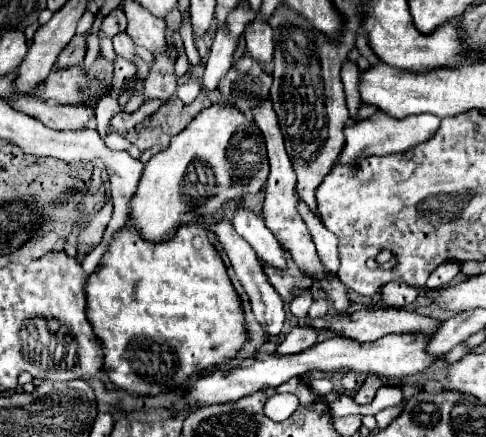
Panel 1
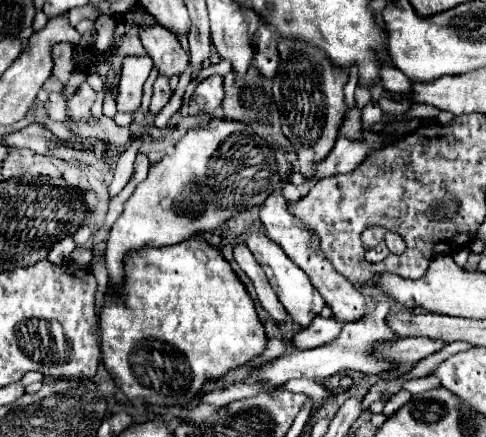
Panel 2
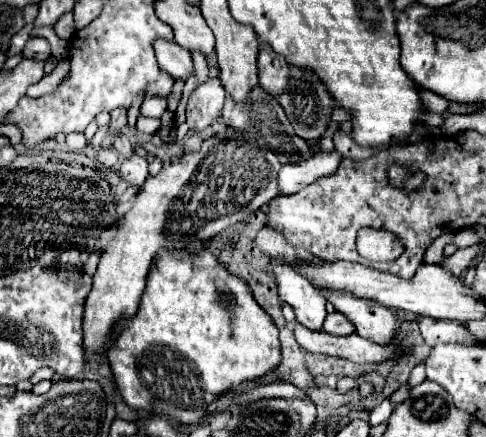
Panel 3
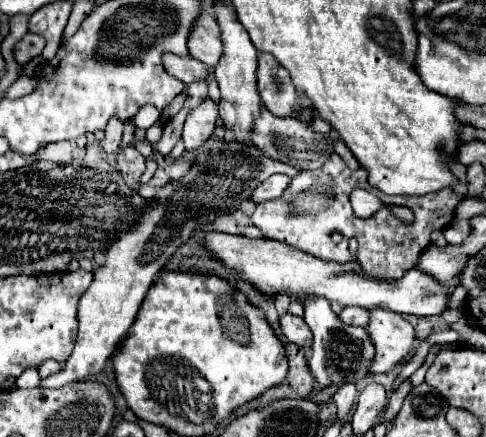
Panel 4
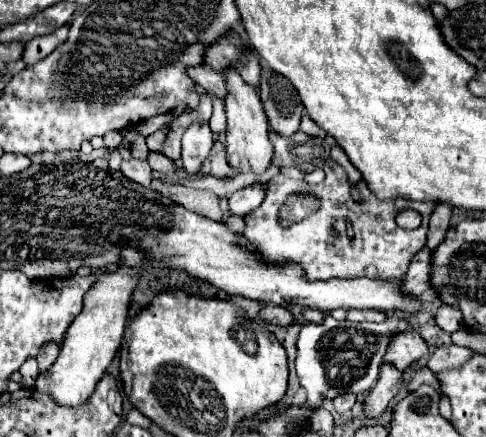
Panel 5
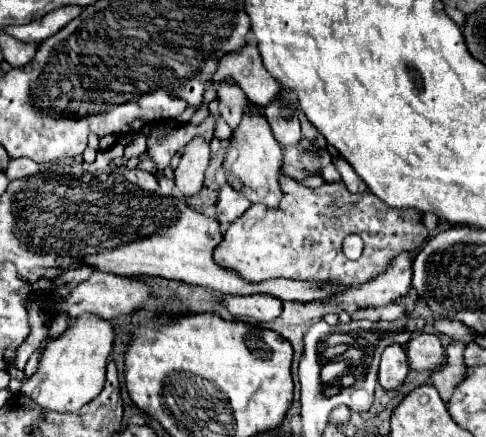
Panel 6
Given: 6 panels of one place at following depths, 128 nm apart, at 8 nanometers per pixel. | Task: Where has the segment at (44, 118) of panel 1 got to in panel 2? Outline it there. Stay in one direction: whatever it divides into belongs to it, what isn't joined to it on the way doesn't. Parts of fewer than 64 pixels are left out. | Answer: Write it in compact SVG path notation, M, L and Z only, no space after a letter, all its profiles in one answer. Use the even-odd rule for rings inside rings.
M90 116L86 122L70 122L66 120L68 130L78 138L90 138L90 140L104 140L104 142L120 142L120 128L114 124L112 118Z

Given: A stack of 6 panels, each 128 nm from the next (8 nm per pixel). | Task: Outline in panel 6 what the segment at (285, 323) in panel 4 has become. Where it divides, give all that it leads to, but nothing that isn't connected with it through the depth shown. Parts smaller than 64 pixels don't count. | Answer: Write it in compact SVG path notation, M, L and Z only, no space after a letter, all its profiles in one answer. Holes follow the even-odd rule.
M264 294L226 296L226 308L232 316L252 316L260 322L272 322L282 314L282 302Z

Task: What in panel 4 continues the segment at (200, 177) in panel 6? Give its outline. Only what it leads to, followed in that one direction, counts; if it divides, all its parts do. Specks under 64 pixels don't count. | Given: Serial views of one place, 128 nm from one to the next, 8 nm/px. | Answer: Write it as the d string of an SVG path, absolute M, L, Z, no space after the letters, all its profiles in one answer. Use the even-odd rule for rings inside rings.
M210 96L200 106L192 108L184 122L184 132L182 132L186 150L200 148L208 140L208 136L214 132L216 120L218 120L218 106Z

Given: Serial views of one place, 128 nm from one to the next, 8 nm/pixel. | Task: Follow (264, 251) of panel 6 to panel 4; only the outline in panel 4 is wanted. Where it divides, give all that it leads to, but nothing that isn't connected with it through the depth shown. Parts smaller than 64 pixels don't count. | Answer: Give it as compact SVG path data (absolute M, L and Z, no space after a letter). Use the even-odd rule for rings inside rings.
M332 154L326 164L318 170L304 170L292 178L292 186L284 192L284 196L260 202L252 214L254 226L258 226L270 240L284 242L288 246L300 248L308 254L316 254L320 260L332 262L348 262L350 250L348 240L358 240L358 262L370 276L382 276L388 280L396 280L404 276L418 264L420 254L430 244L430 228L442 230L454 220L456 206L460 196L452 188L442 188L438 194L426 196L386 196L374 190L368 184L368 172L364 168L350 170L338 154ZM312 174L312 180L308 178ZM356 188L364 188L380 196L384 202L382 210L372 214L370 218L356 218L350 206L350 192ZM388 206L408 206L414 212L414 220L404 224L396 218ZM338 230L342 234L342 242L332 242L332 232Z

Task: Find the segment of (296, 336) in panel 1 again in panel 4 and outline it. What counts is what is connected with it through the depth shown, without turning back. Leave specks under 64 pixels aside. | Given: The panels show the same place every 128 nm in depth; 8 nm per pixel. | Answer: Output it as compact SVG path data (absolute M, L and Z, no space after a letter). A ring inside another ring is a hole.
M346 306L346 308L342 308L338 318L350 326L366 326L368 324L368 310L356 308L356 306Z

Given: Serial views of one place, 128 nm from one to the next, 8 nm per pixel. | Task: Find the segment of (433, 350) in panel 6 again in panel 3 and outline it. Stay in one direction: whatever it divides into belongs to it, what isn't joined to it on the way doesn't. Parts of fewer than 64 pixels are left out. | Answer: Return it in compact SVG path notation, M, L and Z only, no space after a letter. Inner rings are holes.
M322 288L322 294L326 296L328 302L334 304L334 308L340 314L344 314L354 324L358 336L376 340L378 344L386 344L388 340L394 338L398 320L388 308L376 304L374 300L358 298L344 290Z

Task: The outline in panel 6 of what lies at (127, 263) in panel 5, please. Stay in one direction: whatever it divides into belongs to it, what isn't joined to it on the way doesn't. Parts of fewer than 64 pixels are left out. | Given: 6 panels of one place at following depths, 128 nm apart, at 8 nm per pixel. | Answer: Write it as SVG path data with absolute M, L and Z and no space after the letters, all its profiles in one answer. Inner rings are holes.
M96 314L78 316L74 322L68 324L66 332L60 338L46 344L46 348L42 350L38 372L22 384L22 394L30 396L36 404L48 410L56 412L80 410L100 394L112 348L114 328L110 320L104 320Z

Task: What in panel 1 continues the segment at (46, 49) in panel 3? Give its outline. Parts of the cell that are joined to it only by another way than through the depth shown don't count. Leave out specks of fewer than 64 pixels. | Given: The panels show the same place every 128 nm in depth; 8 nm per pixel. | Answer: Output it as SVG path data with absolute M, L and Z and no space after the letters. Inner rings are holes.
M76 34L76 36L70 40L70 44L60 52L56 66L64 68L64 66L82 64L82 60L84 60L84 56L86 56L86 48L88 48L86 38L80 36L80 34Z

